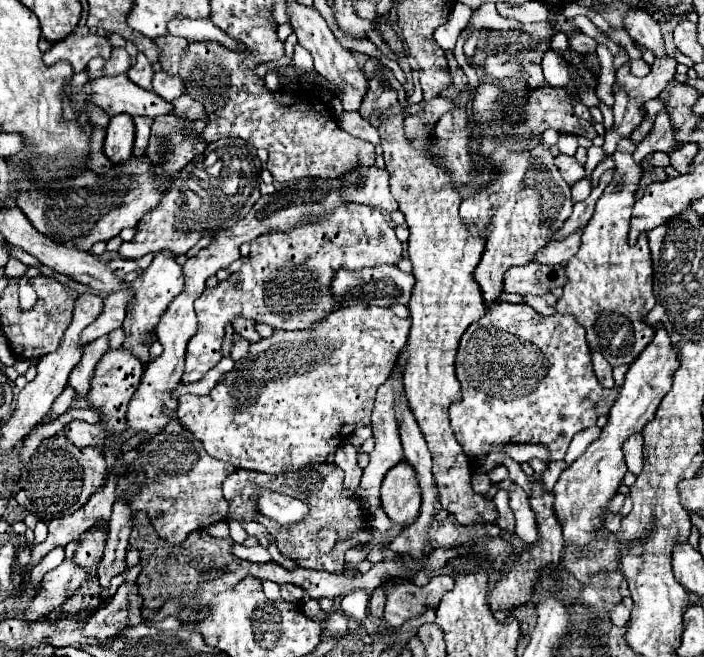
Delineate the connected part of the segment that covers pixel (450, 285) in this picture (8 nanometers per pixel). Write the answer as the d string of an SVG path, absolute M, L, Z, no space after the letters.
M384 71L384 73L386 75L382 81L376 81L376 79L370 81L370 89L368 89L364 103L360 107L360 115L372 127L376 127L380 133L386 171L390 173L390 189L392 189L392 195L396 195L396 201L400 203L400 211L406 215L406 223L410 229L408 255L410 255L410 261L414 265L412 273L416 277L416 283L414 283L412 297L408 303L412 327L410 327L410 335L408 335L408 361L406 361L404 379L402 379L404 393L408 397L410 409L412 409L412 413L420 425L420 431L428 443L428 449L432 453L432 463L434 463L432 473L434 473L434 481L438 487L438 501L440 501L442 509L452 513L460 525L496 523L498 511L496 511L496 505L492 503L492 499L486 499L486 497L472 491L472 485L470 485L472 471L470 471L468 459L466 459L460 443L454 437L454 431L450 427L450 417L448 417L448 407L462 399L460 383L458 383L456 371L454 371L454 361L456 361L460 337L464 335L464 331L474 321L480 321L482 315L488 311L484 307L480 287L472 279L472 271L476 269L476 263L480 261L480 255L484 249L484 239L482 237L470 237L464 221L458 215L460 193L450 183L448 171L440 169L438 163L434 163L430 157L426 157L426 151L430 149L434 139L426 139L424 145L418 149L410 141L404 139L404 107L398 103L396 91L392 91L388 87L388 79L392 79L392 75L388 75L388 71Z

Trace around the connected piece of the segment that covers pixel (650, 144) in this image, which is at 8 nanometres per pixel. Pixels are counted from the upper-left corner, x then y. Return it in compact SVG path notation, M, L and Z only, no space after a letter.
M658 113L662 117L658 117L658 123L654 125L654 129L648 133L648 137L642 141L642 145L636 147L634 151L634 159L638 161L644 161L644 157L648 157L650 153L656 153L656 151L670 151L674 147L676 141L672 141L672 127L670 127L670 121L664 117L666 113Z

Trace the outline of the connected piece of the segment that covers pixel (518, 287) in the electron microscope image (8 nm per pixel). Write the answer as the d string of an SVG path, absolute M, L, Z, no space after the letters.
M530 263L524 267L508 269L504 291L518 295L546 295L556 287L564 287L566 281L568 277L564 265Z

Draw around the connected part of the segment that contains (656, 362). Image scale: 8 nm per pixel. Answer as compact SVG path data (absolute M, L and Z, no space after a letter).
M658 327L652 343L630 365L620 397L616 399L608 415L608 425L602 429L600 437L560 475L558 483L554 485L554 509L562 525L564 546L582 547L590 543L596 531L602 527L600 515L608 511L608 501L616 495L616 489L620 487L620 481L628 471L624 467L622 443L630 435L640 433L646 427L646 423L654 419L656 407L660 405L660 399L664 399L664 395L670 391L672 375L678 367L678 351L674 349L670 335L664 327Z

